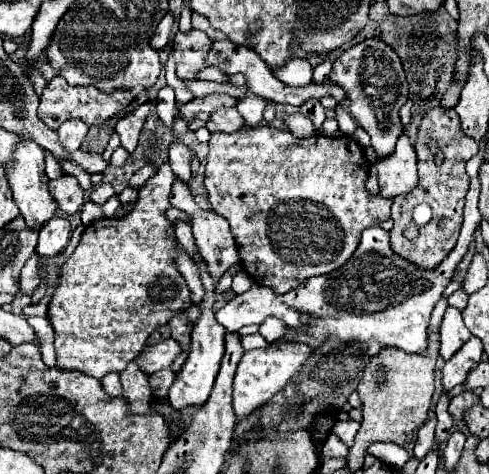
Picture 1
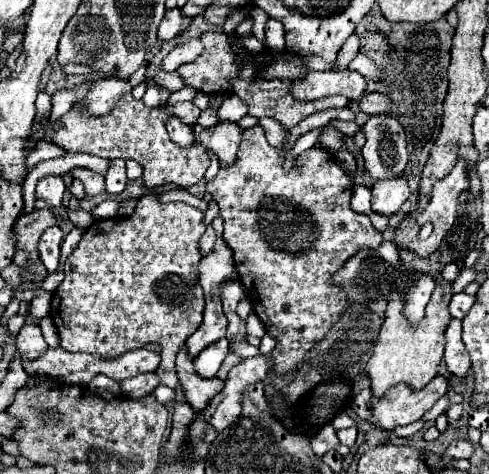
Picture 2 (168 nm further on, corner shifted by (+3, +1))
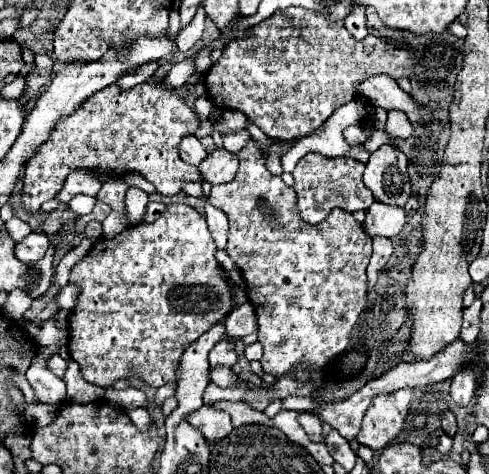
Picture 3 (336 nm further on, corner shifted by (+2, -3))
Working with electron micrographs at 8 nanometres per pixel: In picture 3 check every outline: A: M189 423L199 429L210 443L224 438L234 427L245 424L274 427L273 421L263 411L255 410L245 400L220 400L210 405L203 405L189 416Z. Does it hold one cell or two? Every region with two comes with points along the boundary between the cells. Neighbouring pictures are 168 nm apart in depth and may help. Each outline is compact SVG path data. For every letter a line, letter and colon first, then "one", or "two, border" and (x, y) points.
A: two, border (210, 406), (226, 411), (230, 415), (233, 427)

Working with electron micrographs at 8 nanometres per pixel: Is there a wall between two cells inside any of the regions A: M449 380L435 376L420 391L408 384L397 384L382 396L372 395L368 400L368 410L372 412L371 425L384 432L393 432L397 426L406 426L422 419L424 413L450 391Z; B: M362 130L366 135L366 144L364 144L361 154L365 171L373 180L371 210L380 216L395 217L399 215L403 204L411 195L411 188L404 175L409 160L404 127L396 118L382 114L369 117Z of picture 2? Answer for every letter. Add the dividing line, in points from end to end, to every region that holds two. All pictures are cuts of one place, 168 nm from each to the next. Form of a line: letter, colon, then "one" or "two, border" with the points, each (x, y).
A: one
B: two, border (403, 175), (378, 179), (373, 182)

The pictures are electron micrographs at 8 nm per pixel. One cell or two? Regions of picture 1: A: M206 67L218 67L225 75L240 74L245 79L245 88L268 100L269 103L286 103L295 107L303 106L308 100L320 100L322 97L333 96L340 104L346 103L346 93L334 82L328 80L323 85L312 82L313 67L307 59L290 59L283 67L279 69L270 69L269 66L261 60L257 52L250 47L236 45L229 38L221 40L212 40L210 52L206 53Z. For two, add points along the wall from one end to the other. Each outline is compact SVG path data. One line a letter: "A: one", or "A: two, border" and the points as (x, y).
A: two, border (270, 71), (288, 86), (300, 87), (311, 82)

